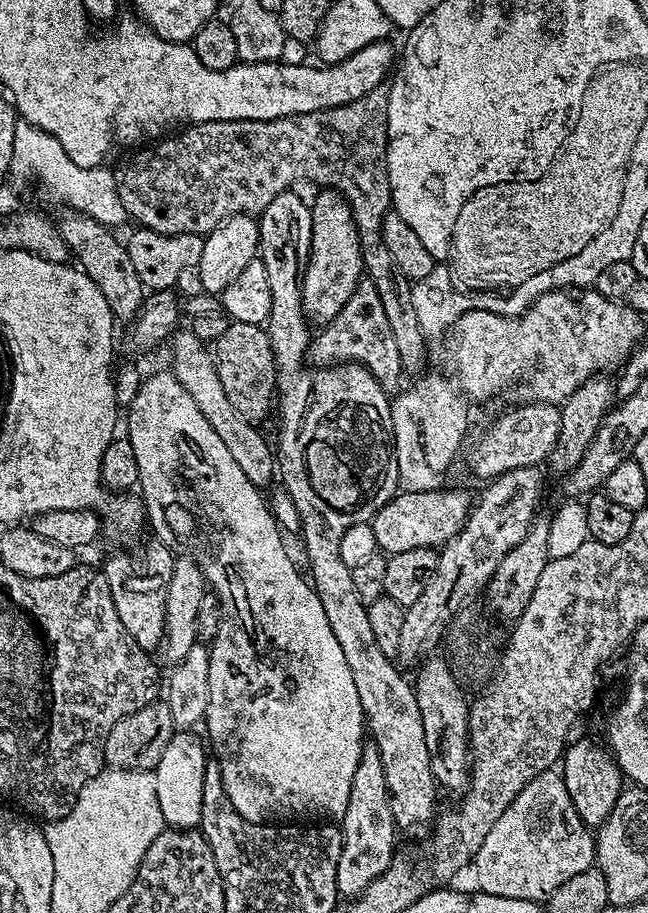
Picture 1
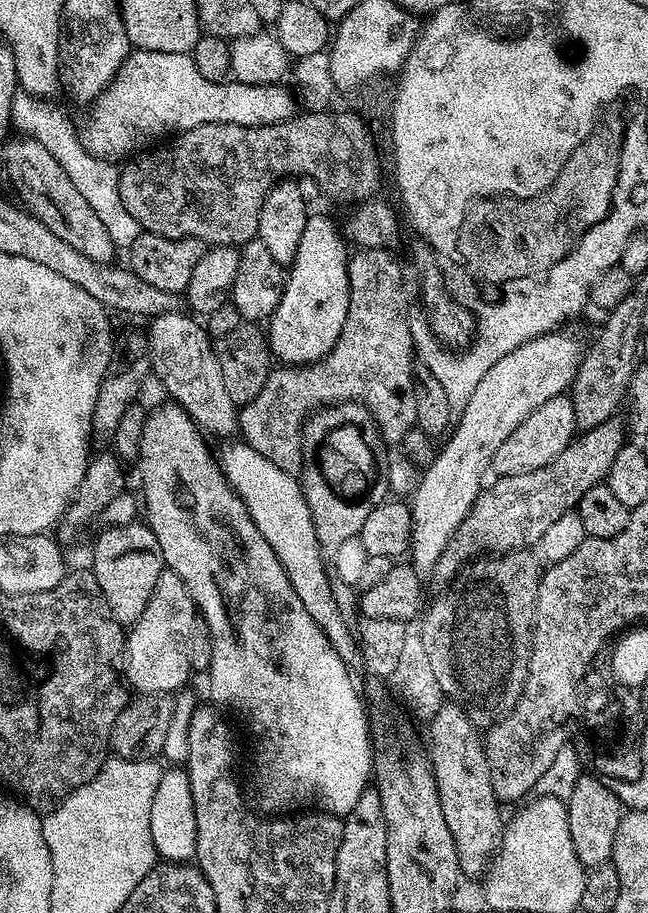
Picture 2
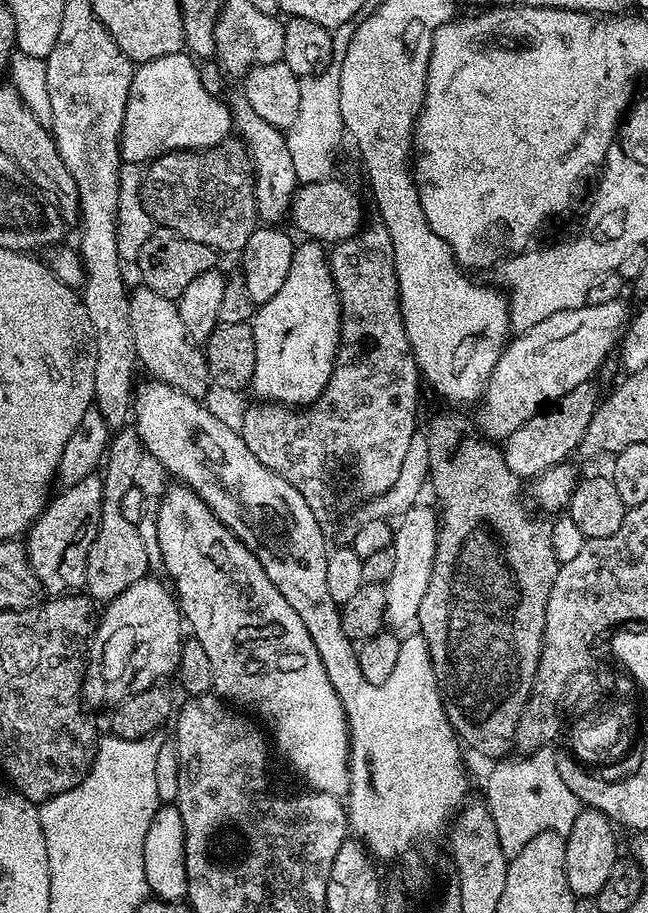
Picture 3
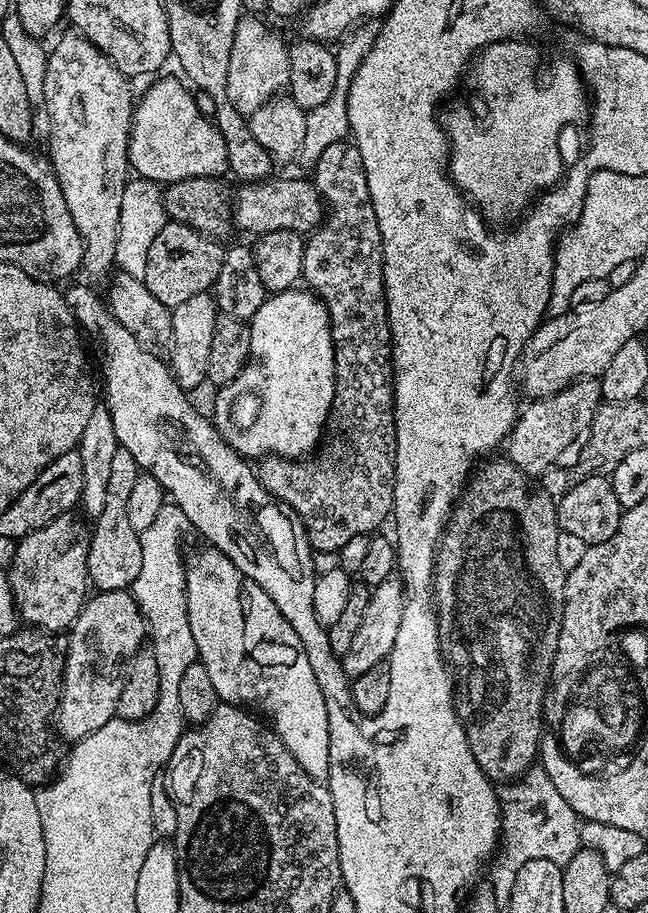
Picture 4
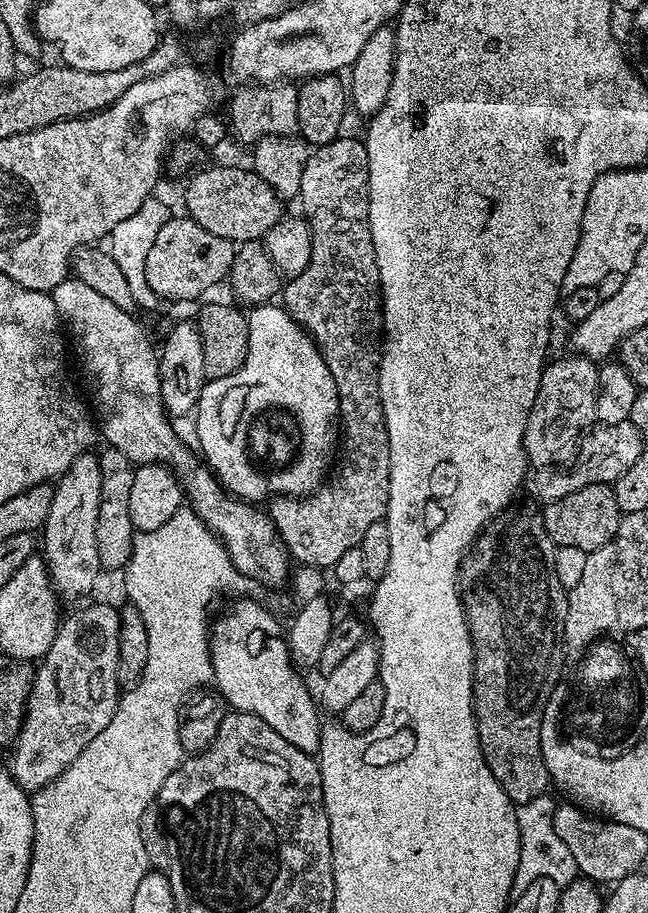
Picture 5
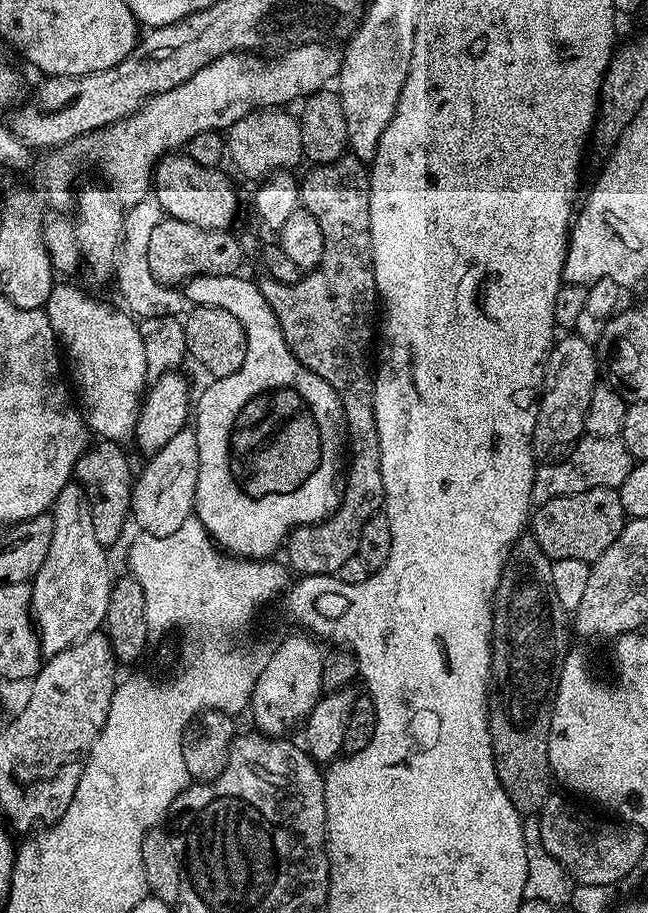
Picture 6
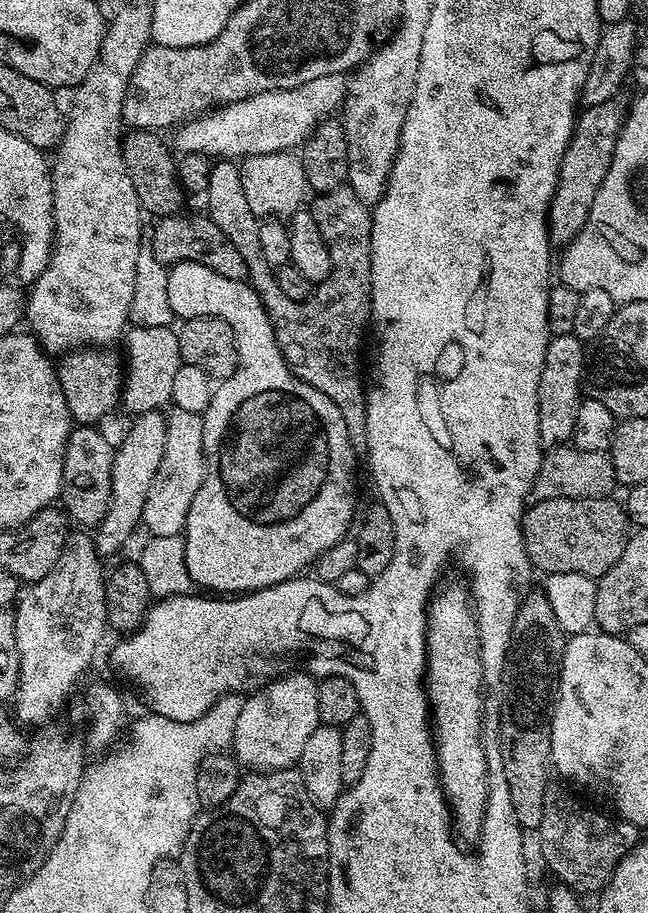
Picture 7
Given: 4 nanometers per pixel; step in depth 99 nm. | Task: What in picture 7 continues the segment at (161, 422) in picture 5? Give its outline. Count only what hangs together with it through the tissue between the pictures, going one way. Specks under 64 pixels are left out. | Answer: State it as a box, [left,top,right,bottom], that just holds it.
[56,346,125,426]

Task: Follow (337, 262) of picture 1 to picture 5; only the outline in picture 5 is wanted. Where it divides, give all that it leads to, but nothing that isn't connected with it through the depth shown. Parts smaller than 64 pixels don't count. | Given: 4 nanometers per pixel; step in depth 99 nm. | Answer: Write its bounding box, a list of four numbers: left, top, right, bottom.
[194,302,340,502]

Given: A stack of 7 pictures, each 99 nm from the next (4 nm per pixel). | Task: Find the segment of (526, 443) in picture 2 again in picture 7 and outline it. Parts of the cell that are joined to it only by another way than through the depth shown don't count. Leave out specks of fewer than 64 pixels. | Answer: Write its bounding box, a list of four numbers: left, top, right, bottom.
[538,336,586,450]

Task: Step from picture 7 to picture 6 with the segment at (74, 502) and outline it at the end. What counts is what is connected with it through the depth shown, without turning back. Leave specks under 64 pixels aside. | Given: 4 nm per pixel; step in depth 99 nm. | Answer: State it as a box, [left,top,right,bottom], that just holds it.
[75,440,134,546]

